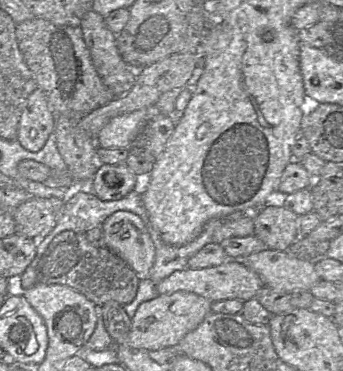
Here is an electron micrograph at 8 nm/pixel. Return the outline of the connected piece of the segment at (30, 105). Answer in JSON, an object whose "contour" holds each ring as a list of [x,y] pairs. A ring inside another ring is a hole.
{"contour":[[[36,88],[27,98],[22,110],[17,140],[28,151],[43,148],[55,128],[55,115],[50,110],[44,92]]]}

